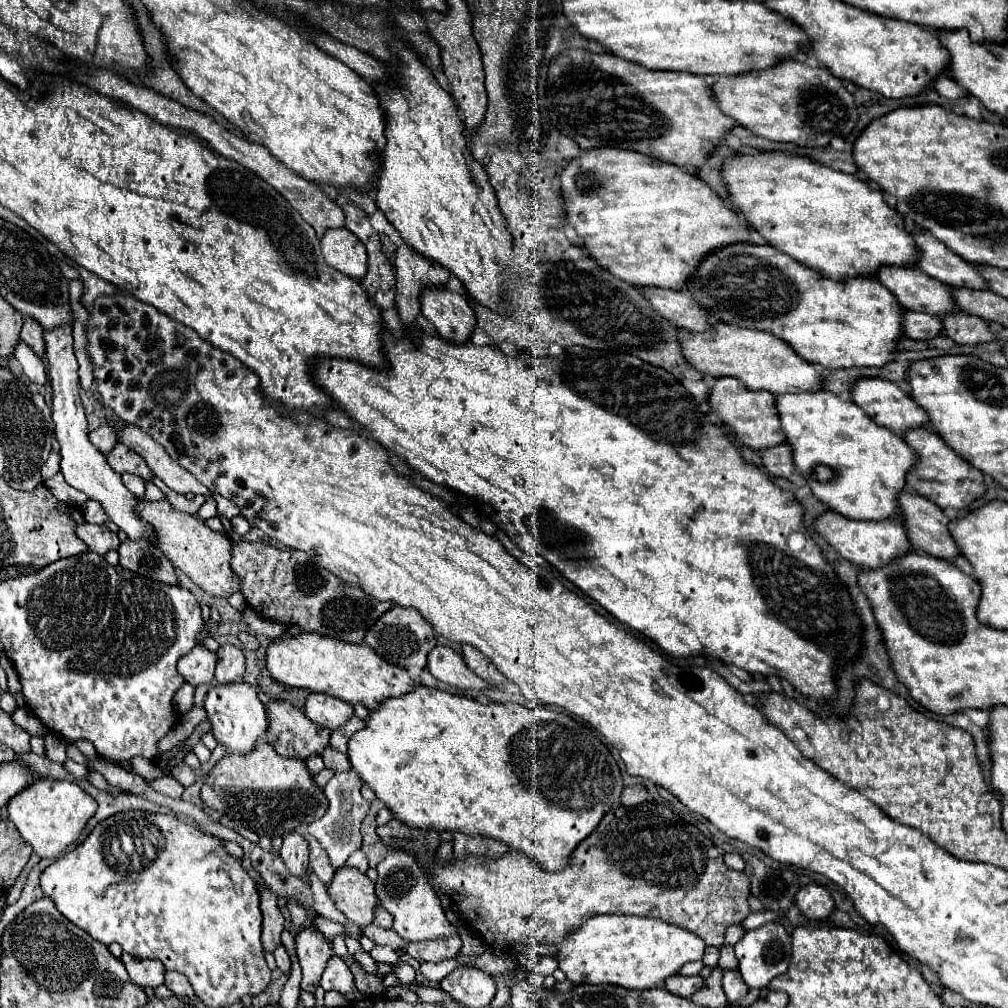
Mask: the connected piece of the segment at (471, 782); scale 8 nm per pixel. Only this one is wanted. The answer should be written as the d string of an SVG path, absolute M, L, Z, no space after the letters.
M418 685L416 691L410 691L402 697L392 697L386 699L376 711L370 713L370 719L366 721L366 727L358 733L348 743L348 757L352 763L352 769L360 775L360 779L376 793L376 797L392 811L394 817L402 819L410 827L418 829L434 829L434 831L450 831L450 833L464 833L464 835L482 835L490 839L498 839L506 843L510 849L522 851L530 857L534 857L546 871L562 871L578 847L582 839L586 839L602 821L602 817L620 803L620 793L624 789L622 785L622 775L620 769L608 751L606 743L600 739L600 735L594 731L594 741L592 741L592 729L590 725L572 715L566 715L562 711L552 711L546 707L522 707L516 703L488 703L482 705L474 699L452 695L440 689L424 687Z

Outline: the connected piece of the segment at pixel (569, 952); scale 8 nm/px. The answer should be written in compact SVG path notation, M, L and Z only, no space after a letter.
M594 915L586 923L582 923L576 931L572 931L562 943L556 945L554 959L558 961L558 967L566 973L574 985L578 983L610 983L610 985L622 985L626 989L650 989L650 987L662 987L664 979L678 973L678 969L688 961L700 961L704 955L704 943L690 931L670 925L662 919L652 917L622 917L622 915Z

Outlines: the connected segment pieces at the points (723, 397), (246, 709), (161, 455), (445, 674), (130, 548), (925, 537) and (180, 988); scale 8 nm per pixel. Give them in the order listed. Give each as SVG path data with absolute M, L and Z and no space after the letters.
M720 377L712 385L712 395L710 395L712 409L720 413L724 425L732 427L736 433L736 439L746 443L752 449L764 451L776 445L786 443L784 431L780 427L778 411L776 411L776 395L768 391L750 391L746 385L742 385L740 379L734 377Z
M228 683L228 685L212 685L204 707L208 711L208 721L212 723L214 737L228 747L230 753L250 753L258 739L264 737L268 729L268 717L262 701L258 699L258 691L248 683Z
M126 425L124 429L118 427L118 439L130 449L138 451L138 455L142 455L150 465L152 473L160 477L172 491L182 495L204 495L206 499L212 499L212 491L204 487L190 471L172 461L166 449L156 443L148 433L140 431L134 425Z
M442 645L430 651L428 669L436 679L454 685L458 689L490 689L490 683L474 675L456 651Z
M126 541L118 547L120 563L124 569L130 569L134 573L140 573L144 577L178 585L178 577L174 571L174 565L148 541Z
M902 491L898 501L904 513L908 537L916 551L948 561L960 557L960 549L948 531L950 517L946 517L936 503L912 491Z
M166 971L166 987L176 995L194 995L186 975L180 975L178 971Z

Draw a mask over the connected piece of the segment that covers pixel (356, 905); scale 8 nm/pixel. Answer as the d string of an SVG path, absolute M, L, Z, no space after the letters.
M340 867L332 879L332 885L328 887L328 893L348 921L356 923L358 927L366 927L374 921L378 897L374 883L364 873L350 867Z

